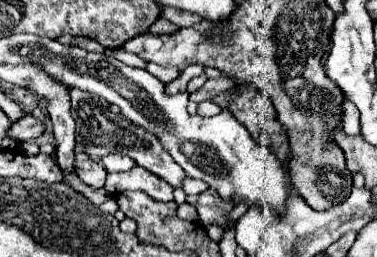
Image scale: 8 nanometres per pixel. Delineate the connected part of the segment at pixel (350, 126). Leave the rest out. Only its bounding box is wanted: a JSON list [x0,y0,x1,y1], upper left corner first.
[342,102,360,136]

